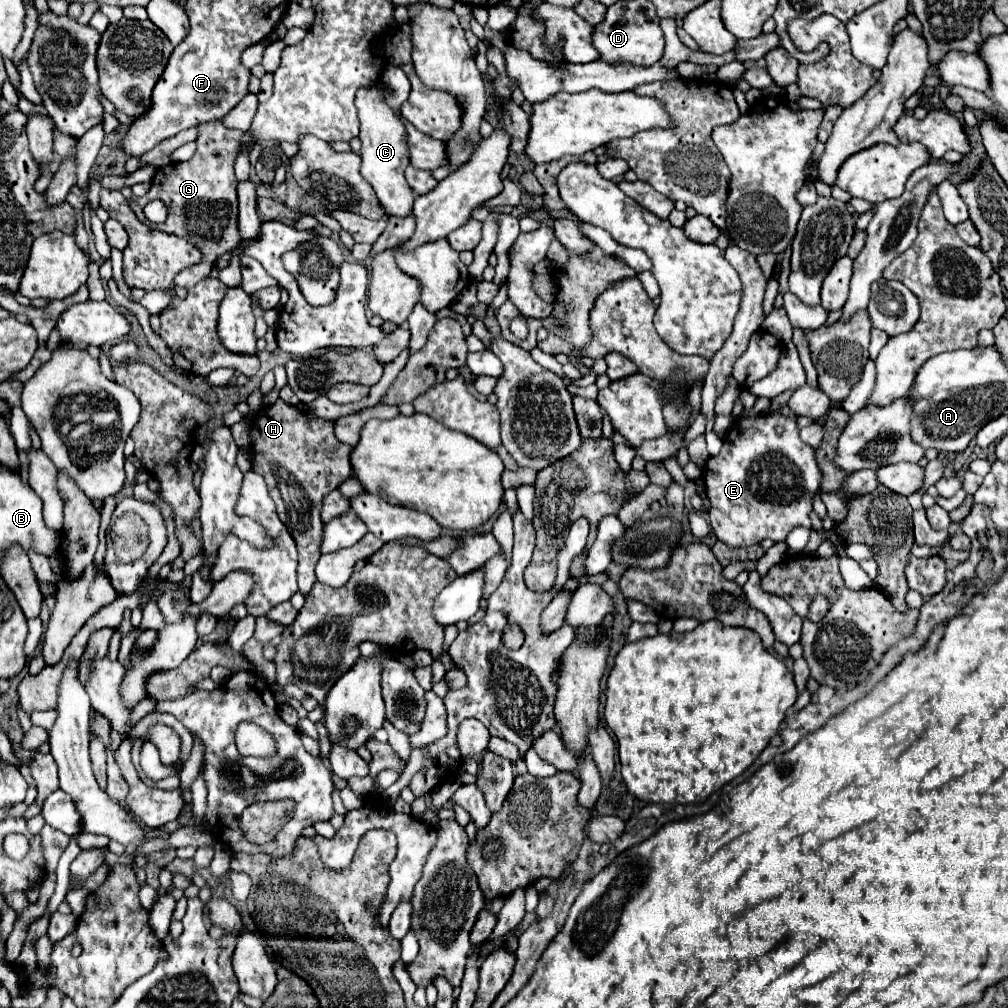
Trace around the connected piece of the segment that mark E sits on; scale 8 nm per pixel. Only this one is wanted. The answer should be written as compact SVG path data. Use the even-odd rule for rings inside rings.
M774 412L760 414L756 418L736 418L724 436L722 450L708 458L702 468L702 480L706 484L706 496L712 502L708 522L718 540L728 546L752 546L766 538L774 542L786 540L792 528L810 528L812 496L820 488L820 468L814 460L814 450L810 444L802 442L798 436L796 420L786 416L776 416ZM776 426L784 426L784 434L776 434Z

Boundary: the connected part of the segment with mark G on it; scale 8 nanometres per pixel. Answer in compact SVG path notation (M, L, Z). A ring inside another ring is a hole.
M220 120L200 124L196 154L188 162L178 162L178 164L158 168L152 180L150 192L142 198L132 198L130 202L132 212L144 222L146 220L142 212L144 206L152 200L162 200L168 208L168 218L164 224L158 224L158 230L174 236L182 236L200 248L202 262L182 270L174 280L176 286L190 288L192 284L198 284L202 278L208 278L214 260L230 252L234 244L240 240L238 200L236 200L238 180L234 176L234 160L236 160L240 138L242 138L240 130L228 130L222 126Z

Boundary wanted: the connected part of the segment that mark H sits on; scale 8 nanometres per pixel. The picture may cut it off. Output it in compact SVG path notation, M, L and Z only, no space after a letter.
M284 400L262 406L254 414L250 424L250 446L252 470L264 476L276 512L298 544L298 586L300 594L306 596L316 582L314 568L320 558L324 526L320 520L322 498L352 476L352 446L346 444L346 454L342 454L344 446L334 436L332 420L308 416Z

